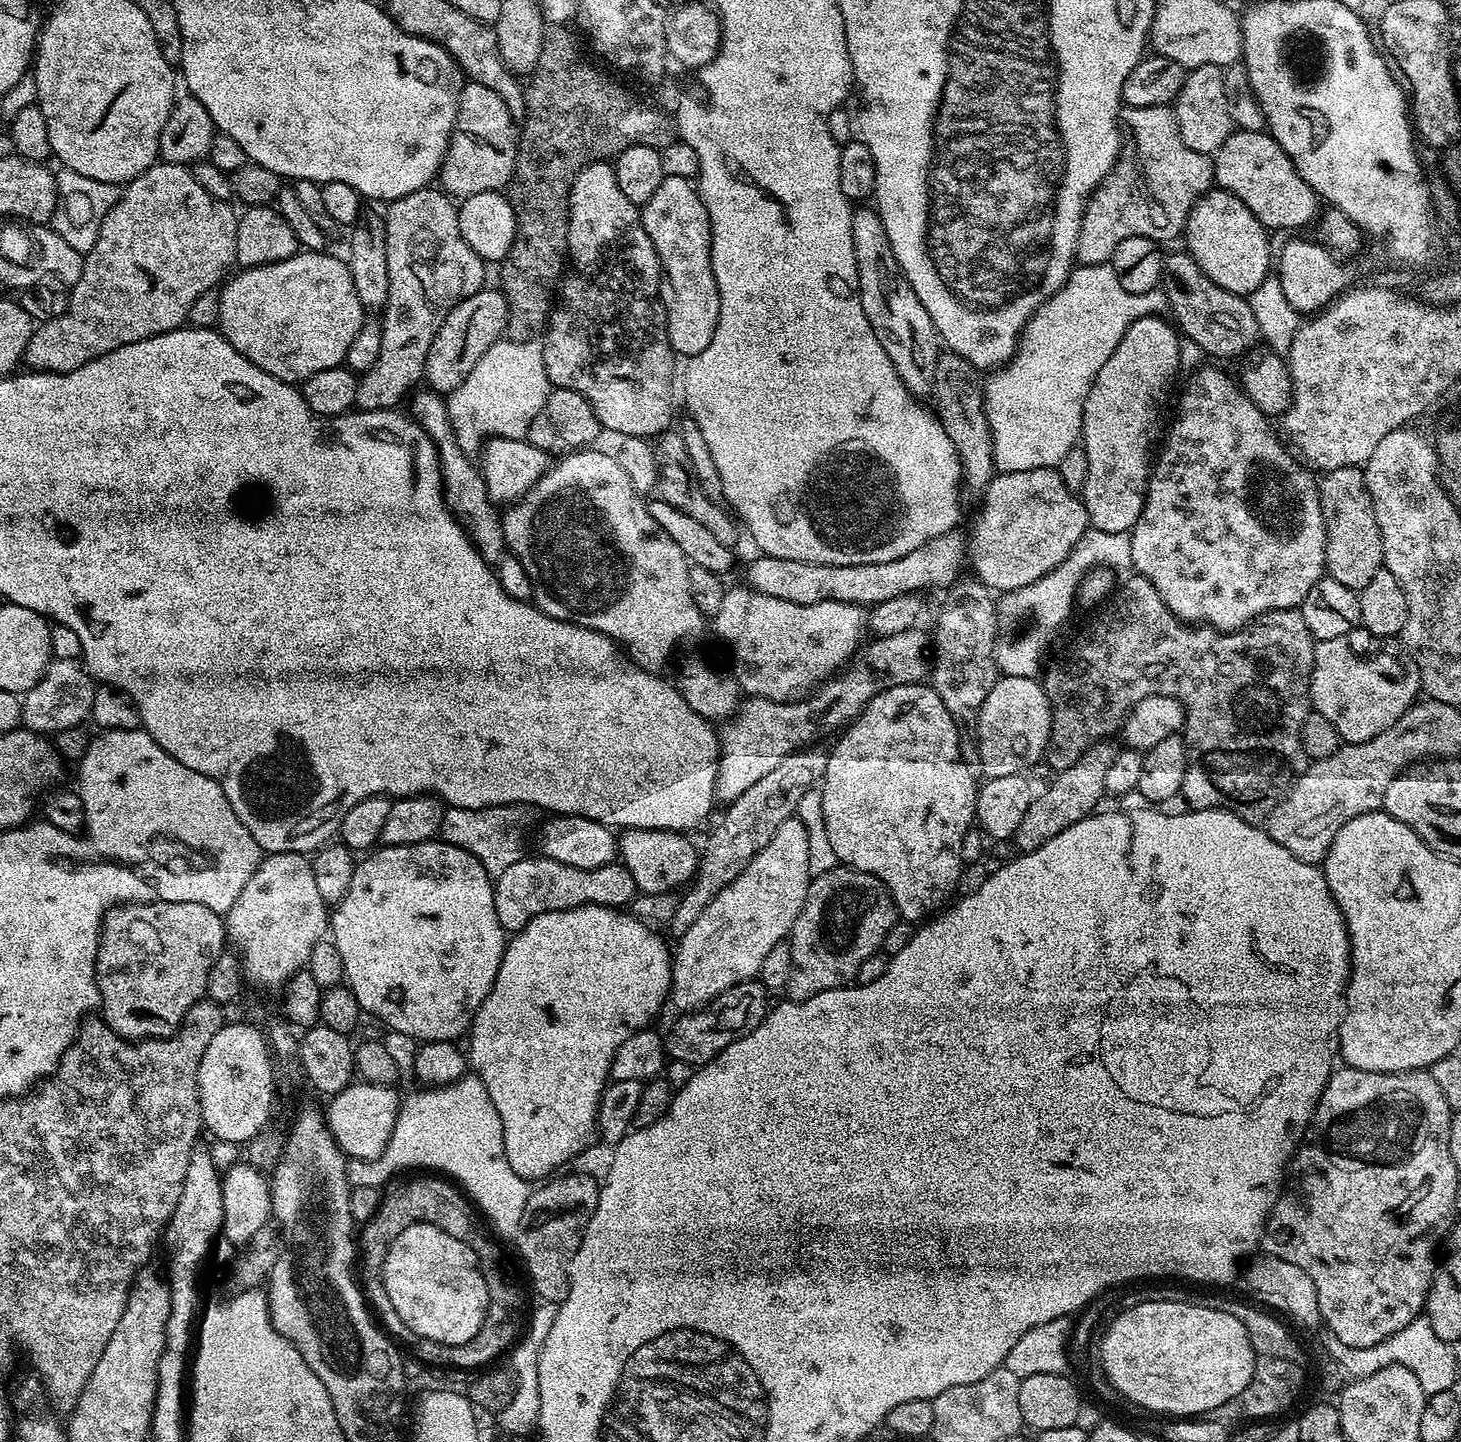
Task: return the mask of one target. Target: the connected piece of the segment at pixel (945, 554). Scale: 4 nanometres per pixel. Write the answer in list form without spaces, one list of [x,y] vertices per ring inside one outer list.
[[[953,530],[938,538],[930,538],[930,542],[918,546],[918,550],[910,550],[910,554],[894,562],[858,566],[794,562],[790,558],[774,558],[763,554],[757,557],[748,568],[746,580],[747,587],[754,592],[761,592],[770,598],[782,598],[782,602],[799,604],[837,600],[847,604],[875,606],[890,598],[924,594],[927,588],[950,589],[964,572],[964,536],[960,530]]]

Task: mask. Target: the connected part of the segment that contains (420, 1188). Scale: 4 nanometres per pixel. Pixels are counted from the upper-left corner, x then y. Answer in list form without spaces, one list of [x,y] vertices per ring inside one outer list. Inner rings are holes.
[[[438,1176],[429,1177],[402,1182],[389,1193],[386,1192],[374,1218],[365,1224],[369,1228],[376,1228],[376,1232],[372,1232],[372,1236],[376,1236],[376,1244],[358,1244],[358,1276],[365,1299],[376,1313],[379,1323],[390,1336],[398,1340],[403,1337],[410,1337],[412,1332],[402,1322],[402,1318],[398,1317],[398,1312],[393,1307],[389,1308],[388,1306],[390,1296],[386,1294],[383,1282],[386,1256],[380,1256],[380,1252],[384,1252],[384,1244],[392,1244],[392,1238],[400,1234],[406,1226],[418,1224],[420,1216],[428,1216],[429,1224],[432,1224],[432,1216],[436,1216],[436,1204],[440,1204],[440,1196],[436,1196],[436,1192],[440,1192],[442,1178]],[[408,1192],[412,1192],[412,1196],[408,1196]]]

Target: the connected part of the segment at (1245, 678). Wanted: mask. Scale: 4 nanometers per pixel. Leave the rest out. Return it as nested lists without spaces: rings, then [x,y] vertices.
[[[1134,574],[1131,584],[1124,588],[1120,596],[1109,605],[1108,612],[1092,624],[1092,632],[1084,632],[1056,664],[1052,664],[1052,672],[1049,673],[1044,692],[1048,695],[1048,705],[1052,707],[1052,729],[1048,735],[1048,747],[1046,749],[1046,764],[1052,767],[1053,773],[1066,770],[1082,758],[1082,754],[1091,744],[1101,743],[1112,731],[1121,727],[1122,721],[1138,700],[1147,696],[1169,696],[1180,701],[1184,706],[1184,726],[1182,735],[1187,751],[1190,753],[1188,758],[1188,768],[1184,772],[1184,781],[1180,787],[1181,793],[1189,809],[1206,810],[1207,808],[1226,808],[1240,816],[1246,822],[1259,825],[1267,821],[1268,815],[1288,797],[1290,789],[1296,785],[1296,779],[1308,769],[1309,758],[1302,750],[1302,722],[1306,722],[1310,711],[1310,701],[1308,699],[1308,678],[1312,675],[1312,650],[1314,647],[1314,637],[1312,631],[1306,626],[1306,622],[1301,618],[1299,611],[1294,608],[1269,612],[1267,616],[1257,619],[1255,622],[1237,628],[1235,632],[1220,632],[1217,628],[1207,626],[1193,626],[1183,620],[1176,619],[1171,610],[1162,600],[1162,594],[1149,582],[1145,576]]]

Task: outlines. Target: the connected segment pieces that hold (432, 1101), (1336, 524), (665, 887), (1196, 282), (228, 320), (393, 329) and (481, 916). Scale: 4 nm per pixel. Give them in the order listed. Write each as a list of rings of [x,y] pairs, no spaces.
[[[466,1074],[451,1084],[422,1091],[426,1092],[412,1092],[401,1099],[400,1112],[384,1153],[376,1160],[353,1163],[348,1169],[349,1181],[353,1185],[380,1188],[403,1168],[433,1168],[433,1173],[456,1181],[502,1237],[515,1239],[530,1186],[512,1171],[506,1158],[502,1120],[485,1084],[474,1074]]]
[[[1356,466],[1330,468],[1319,477],[1318,487],[1326,530],[1324,567],[1327,575],[1333,576],[1347,588],[1365,588],[1370,578],[1374,578],[1374,574],[1384,567],[1384,551],[1364,473]]]
[[[625,828],[618,836],[618,856],[624,867],[630,870],[637,889],[643,895],[653,896],[663,892],[676,892],[685,886],[691,885],[696,875],[696,870],[700,866],[697,845],[695,848],[688,839],[687,835],[679,832],[670,832],[662,828]]]
[[[1187,251],[1167,253],[1162,291],[1168,299],[1167,311],[1172,312],[1175,327],[1187,339],[1193,340],[1201,353],[1209,352],[1228,360],[1231,356],[1243,357],[1257,347],[1255,344],[1261,337],[1255,307],[1245,297],[1222,290],[1222,286],[1209,278]]]
[[[300,250],[295,256],[273,264],[241,267],[240,273],[232,281],[229,279],[218,292],[219,332],[228,339],[230,346],[234,346],[234,350],[238,350],[238,354],[287,384],[300,386],[322,370],[341,367],[344,355],[350,350],[350,342],[354,342],[366,319],[366,309],[358,298],[358,290],[354,290],[354,278],[347,263],[330,253],[328,250]]]
[[[429,186],[391,201],[387,208],[388,213],[383,213],[382,219],[386,234],[386,270],[390,274],[390,290],[388,303],[382,312],[382,350],[378,354],[378,362],[374,362],[372,369],[359,377],[356,385],[355,407],[361,412],[387,408],[396,410],[401,407],[404,395],[405,400],[409,395],[408,390],[414,384],[421,383],[430,342],[434,342],[434,334],[438,334],[446,314],[458,306],[458,302],[470,298],[470,294],[479,292],[486,284],[485,261],[474,254],[466,238],[462,238],[462,230],[458,226],[458,208],[447,192]]]
[[[436,838],[410,846],[393,848],[380,846],[371,854],[365,855],[357,863],[354,878],[350,878],[350,890],[346,890],[346,898],[342,898],[342,902],[335,905],[330,912],[330,939],[338,950],[339,957],[342,958],[344,984],[352,991],[361,1009],[367,1015],[369,1012],[370,1015],[377,1016],[385,1024],[385,1029],[406,1034],[417,1042],[459,1041],[459,1036],[463,1037],[471,1029],[476,1011],[482,1006],[486,994],[490,994],[494,986],[494,978],[498,974],[498,966],[504,957],[506,933],[498,922],[498,914],[494,910],[493,883],[493,877],[488,874],[482,861],[474,854],[456,845],[445,844]]]

